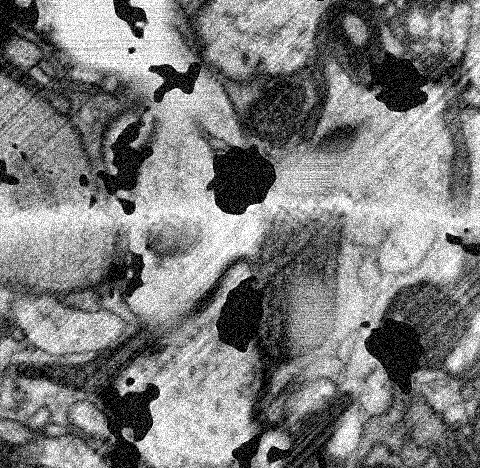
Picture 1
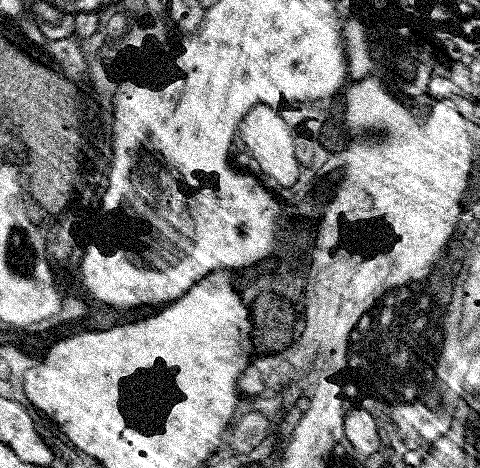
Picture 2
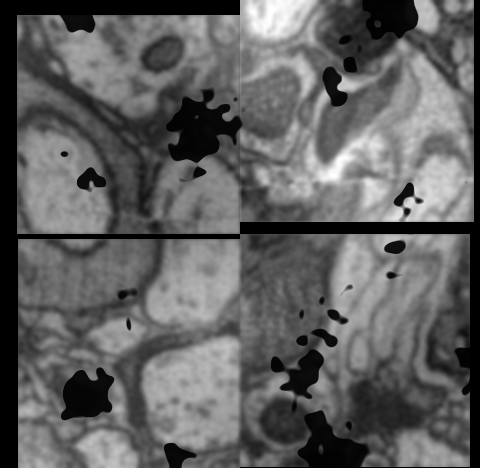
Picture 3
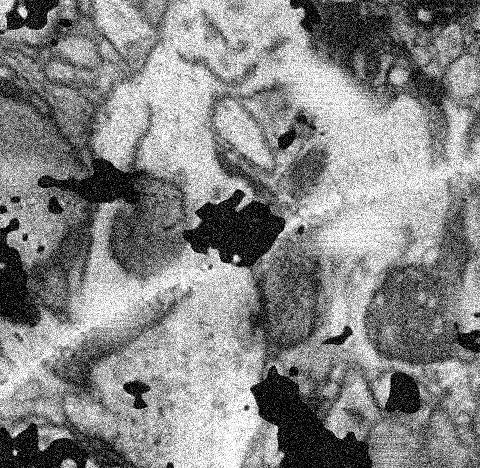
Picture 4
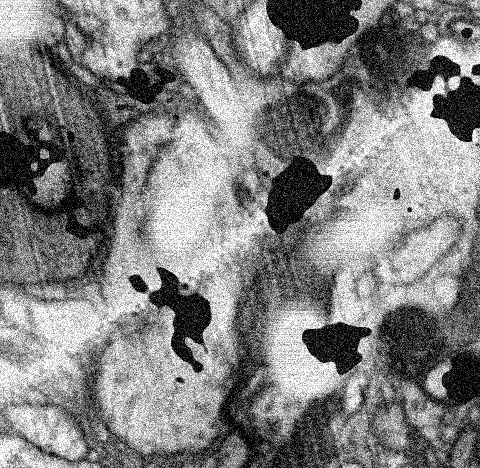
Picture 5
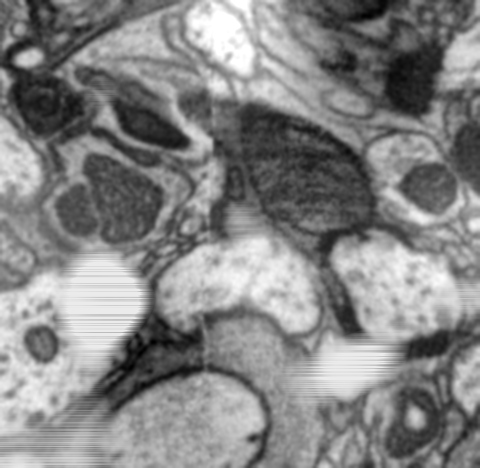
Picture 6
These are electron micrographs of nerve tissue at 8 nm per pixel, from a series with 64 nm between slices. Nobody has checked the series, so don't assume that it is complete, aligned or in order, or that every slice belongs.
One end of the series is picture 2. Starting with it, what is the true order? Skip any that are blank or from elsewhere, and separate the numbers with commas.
2, 4, 1, 5, 3, 6

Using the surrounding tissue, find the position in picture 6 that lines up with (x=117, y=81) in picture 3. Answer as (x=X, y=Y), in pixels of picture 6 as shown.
(x=69, y=377)

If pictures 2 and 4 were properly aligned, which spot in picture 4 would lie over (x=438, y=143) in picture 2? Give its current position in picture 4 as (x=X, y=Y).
(x=397, y=135)

